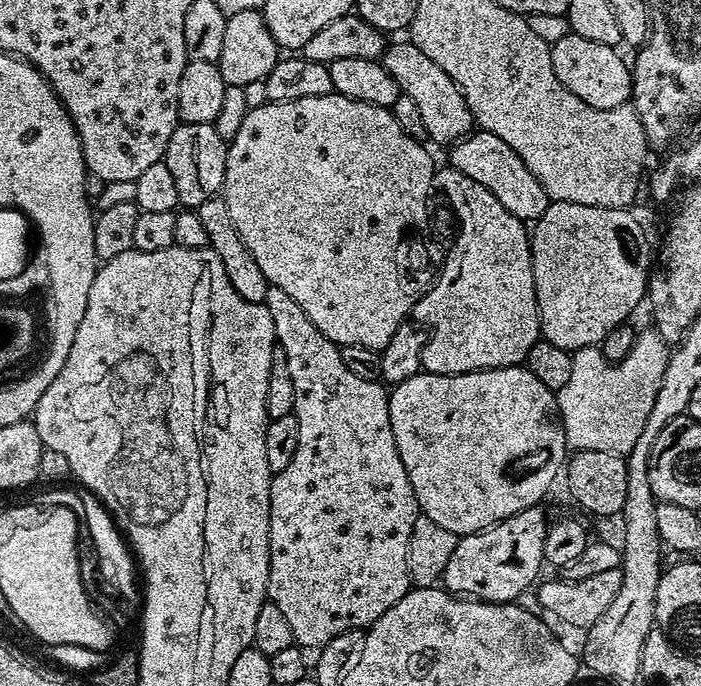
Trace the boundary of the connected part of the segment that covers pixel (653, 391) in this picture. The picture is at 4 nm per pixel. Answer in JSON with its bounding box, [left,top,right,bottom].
[556,330,670,454]

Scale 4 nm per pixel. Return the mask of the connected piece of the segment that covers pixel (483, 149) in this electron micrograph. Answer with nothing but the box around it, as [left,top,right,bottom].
[450,131,550,222]

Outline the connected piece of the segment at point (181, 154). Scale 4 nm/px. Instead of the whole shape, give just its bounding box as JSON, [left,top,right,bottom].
[162,123,228,209]

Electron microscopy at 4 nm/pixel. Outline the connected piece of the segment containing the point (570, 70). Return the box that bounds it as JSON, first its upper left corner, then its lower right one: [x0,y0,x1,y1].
[550,30,632,110]

